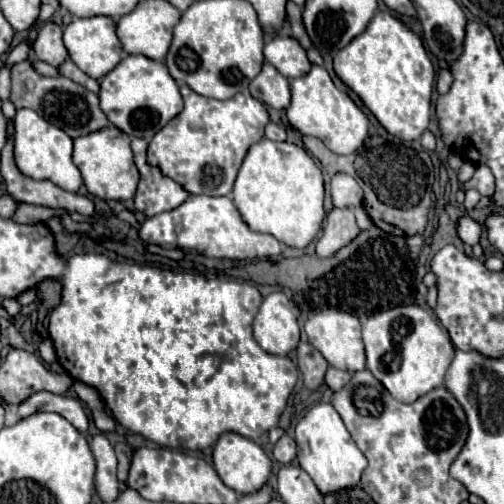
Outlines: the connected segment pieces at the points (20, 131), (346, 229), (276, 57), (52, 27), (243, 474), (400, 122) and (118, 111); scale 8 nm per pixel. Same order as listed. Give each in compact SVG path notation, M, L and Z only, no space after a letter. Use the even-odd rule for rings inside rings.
M18 109L14 125L16 125L14 159L18 169L32 179L48 179L68 193L78 193L84 181L80 169L72 161L72 139L58 127L52 127L52 123L36 115L36 111L32 109Z
M334 209L322 227L322 237L316 243L318 257L332 257L360 233L352 209Z
M274 37L264 47L264 57L272 63L284 77L296 79L312 69L302 45L292 37Z
M52 21L42 25L36 41L32 43L32 49L40 61L50 63L54 67L60 67L60 63L68 59L68 49L62 41L62 27Z
M224 433L216 441L212 457L214 457L214 467L220 475L220 479L224 481L224 485L232 487L238 495L250 495L252 491L260 491L260 487L264 487L264 483L268 483L268 477L272 471L272 461L252 439L246 439L238 433Z
M378 11L366 31L338 51L334 71L364 101L390 135L414 141L426 131L436 71L420 35L404 21L392 17L390 11Z
M144 55L124 57L100 83L100 107L106 113L108 121L130 137L142 137L150 141L156 131L160 131L170 119L182 111L182 95L164 67L162 61L148 59Z

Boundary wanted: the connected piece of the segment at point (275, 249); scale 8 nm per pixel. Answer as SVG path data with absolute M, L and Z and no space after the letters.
M192 195L180 207L146 219L140 227L140 239L156 243L162 249L194 249L216 259L268 259L282 253L282 243L272 235L254 233L242 219L232 197Z

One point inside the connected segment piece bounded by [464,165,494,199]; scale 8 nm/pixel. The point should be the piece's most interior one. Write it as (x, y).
(483, 181)

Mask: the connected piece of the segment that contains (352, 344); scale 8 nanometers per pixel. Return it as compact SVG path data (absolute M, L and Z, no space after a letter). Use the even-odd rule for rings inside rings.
M326 309L326 311L316 313L312 319L308 319L304 325L304 331L308 335L308 341L322 353L322 357L332 367L340 367L342 371L348 371L348 373L366 369L366 355L364 355L364 343L360 335L358 317L338 311L338 309Z

